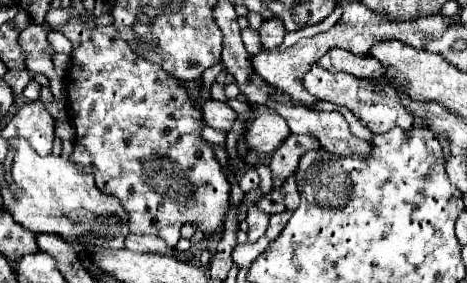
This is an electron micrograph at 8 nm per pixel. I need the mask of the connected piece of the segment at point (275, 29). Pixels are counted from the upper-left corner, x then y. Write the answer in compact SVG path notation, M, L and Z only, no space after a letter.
M271 19L271 21L263 21L263 25L259 27L259 37L263 43L263 49L277 49L283 43L285 37L285 27L281 19Z

